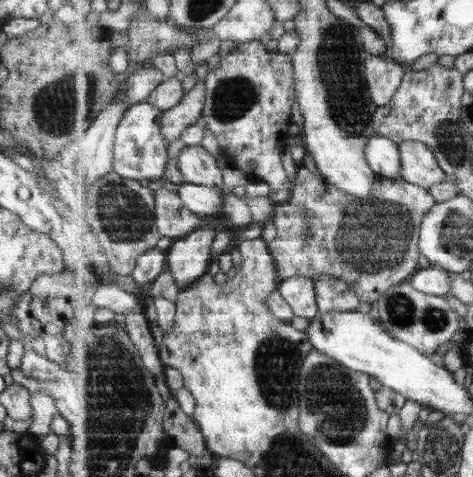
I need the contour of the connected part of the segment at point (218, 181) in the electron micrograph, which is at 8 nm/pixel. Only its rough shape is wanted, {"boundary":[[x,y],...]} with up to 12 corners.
{"boundary":[[205,146],[178,159],[185,181],[221,190],[225,170]]}

